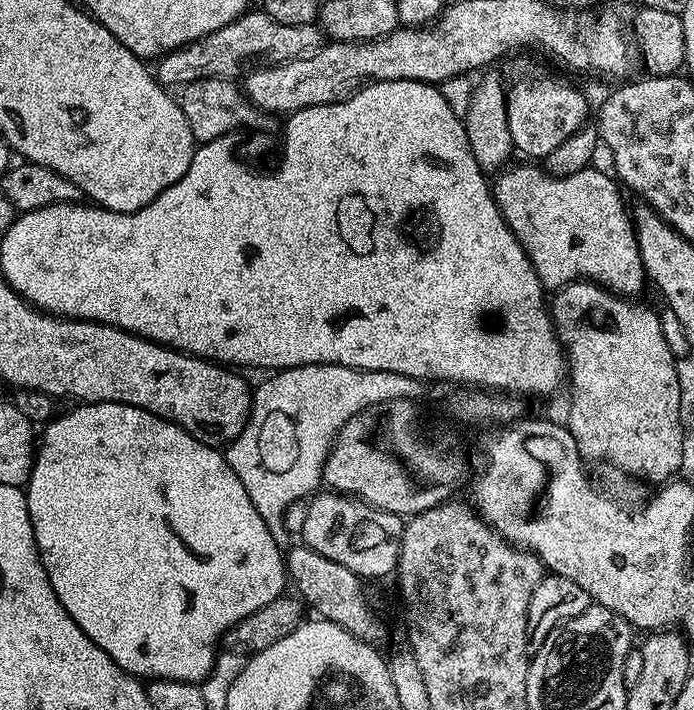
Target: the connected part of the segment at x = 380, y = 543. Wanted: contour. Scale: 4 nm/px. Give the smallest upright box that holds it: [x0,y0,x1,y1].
[300,490,405,578]

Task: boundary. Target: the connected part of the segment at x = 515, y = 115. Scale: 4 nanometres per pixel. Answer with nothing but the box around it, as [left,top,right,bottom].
[506,72,589,158]

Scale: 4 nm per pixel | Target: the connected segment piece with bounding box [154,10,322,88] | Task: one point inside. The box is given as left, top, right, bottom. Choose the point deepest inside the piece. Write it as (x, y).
(254, 39)

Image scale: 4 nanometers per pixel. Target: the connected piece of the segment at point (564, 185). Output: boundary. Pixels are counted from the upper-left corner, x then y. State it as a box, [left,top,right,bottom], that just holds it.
[494,163,646,298]

